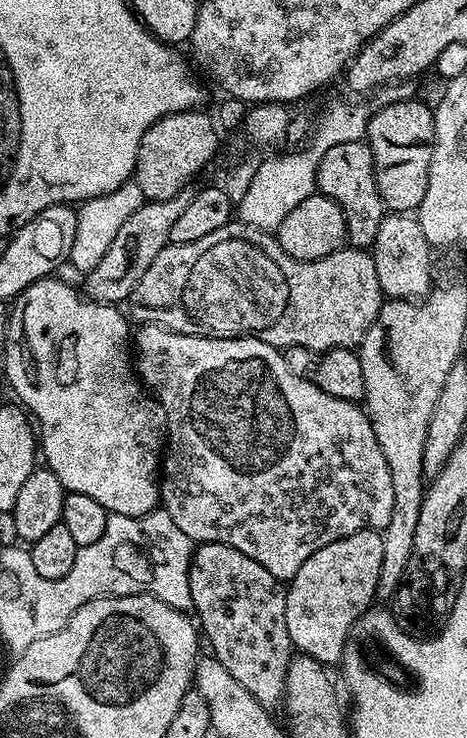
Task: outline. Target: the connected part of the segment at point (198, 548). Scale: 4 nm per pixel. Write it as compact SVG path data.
M225 544L195 545L192 561L188 567L190 578L191 611L198 621L199 631L203 639L212 647L211 655L245 690L250 690L260 705L269 710L281 707L286 686L286 670L294 649L292 639L286 630L286 588L266 566L254 562L254 558L246 558L242 550L234 550L234 546Z

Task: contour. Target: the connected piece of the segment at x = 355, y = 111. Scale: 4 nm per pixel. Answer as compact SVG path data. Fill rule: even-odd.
M344 100L328 105L316 124L316 132L308 147L261 161L258 173L250 182L250 189L246 190L242 202L236 206L239 221L251 228L273 233L286 214L290 214L304 198L315 193L318 162L323 154L333 146L342 146L342 142L365 139L369 115L369 109L355 108Z

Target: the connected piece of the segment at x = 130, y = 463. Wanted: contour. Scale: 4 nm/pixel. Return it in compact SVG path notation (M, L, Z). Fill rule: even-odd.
M56 279L39 280L37 284L32 284L24 293L17 296L11 305L8 314L8 328L2 334L4 376L8 379L9 386L16 391L17 398L15 399L34 417L38 425L38 444L42 449L43 463L56 475L58 482L62 482L65 492L87 494L113 516L144 516L147 512L155 512L161 503L158 469L162 464L162 449L166 444L168 419L164 413L164 407L160 405L159 400L149 395L145 385L141 383L134 371L134 360L130 355L129 317L125 313L124 317L119 307L94 302L88 299L79 287L71 288L70 285L63 284L62 281Z

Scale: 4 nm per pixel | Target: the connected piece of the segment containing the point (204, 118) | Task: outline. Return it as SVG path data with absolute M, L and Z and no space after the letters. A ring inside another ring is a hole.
M204 110L170 114L154 122L154 126L142 134L134 173L134 183L142 190L145 201L169 200L185 191L188 183L215 158L220 139L215 122Z

